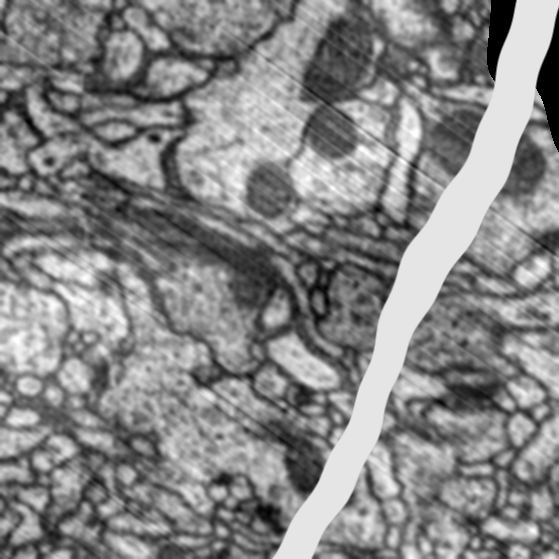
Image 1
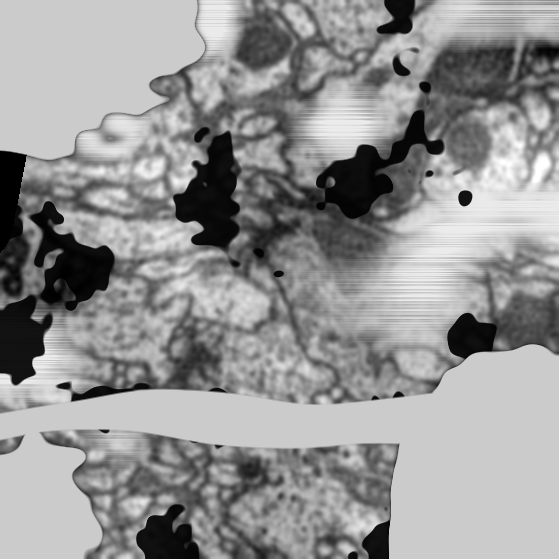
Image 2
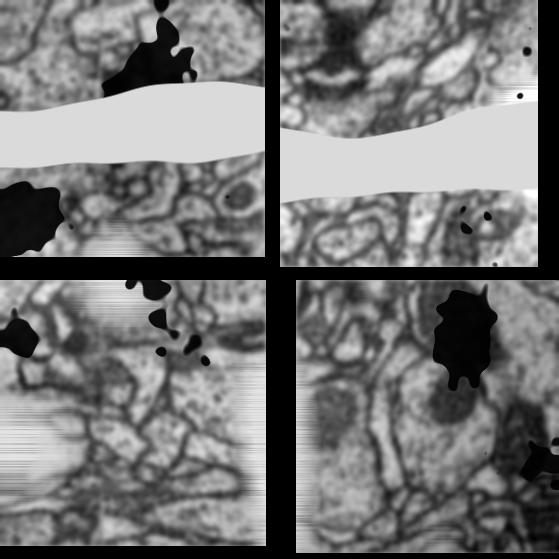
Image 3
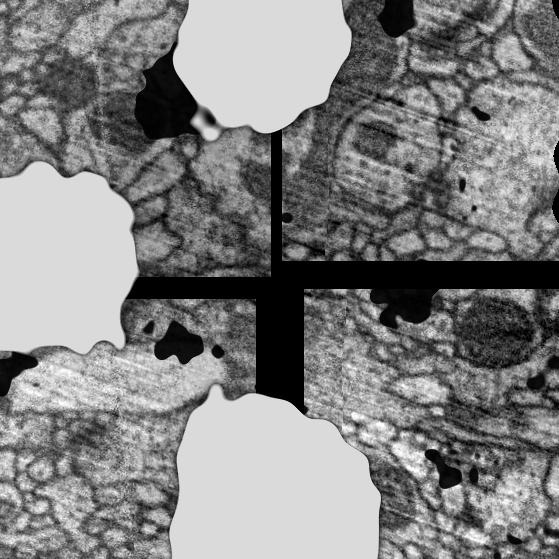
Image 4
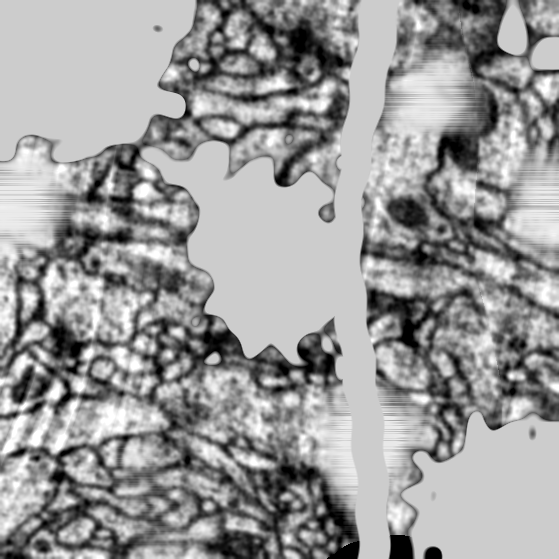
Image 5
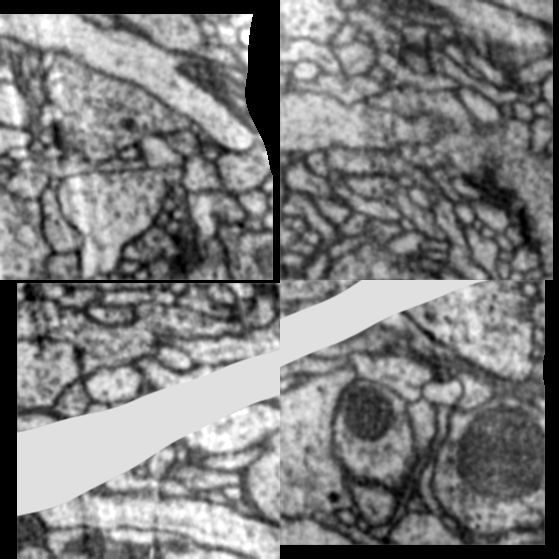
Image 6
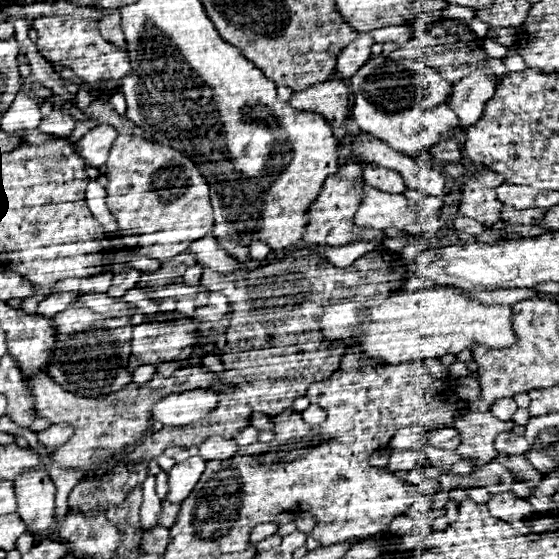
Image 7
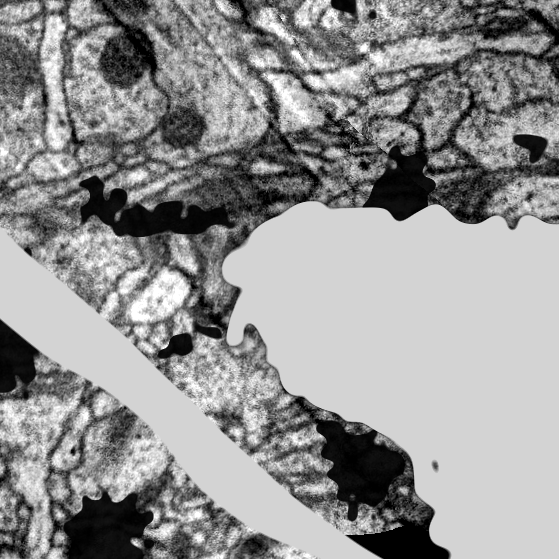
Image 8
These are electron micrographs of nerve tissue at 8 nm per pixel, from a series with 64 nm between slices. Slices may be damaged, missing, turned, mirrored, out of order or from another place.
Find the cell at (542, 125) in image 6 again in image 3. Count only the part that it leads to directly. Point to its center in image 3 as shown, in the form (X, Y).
(482, 98)

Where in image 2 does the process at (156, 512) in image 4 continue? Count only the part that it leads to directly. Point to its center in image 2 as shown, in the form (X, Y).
(226, 475)

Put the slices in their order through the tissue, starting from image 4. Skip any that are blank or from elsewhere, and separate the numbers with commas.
4, 7, 2, 3, 1, 8, 5, 6

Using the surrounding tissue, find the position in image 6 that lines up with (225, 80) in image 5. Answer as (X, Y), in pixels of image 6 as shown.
(185, 315)

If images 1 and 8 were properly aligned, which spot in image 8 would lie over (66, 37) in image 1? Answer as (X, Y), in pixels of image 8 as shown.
(388, 15)

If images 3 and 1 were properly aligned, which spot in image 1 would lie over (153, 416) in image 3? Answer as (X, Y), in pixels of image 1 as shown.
(27, 127)

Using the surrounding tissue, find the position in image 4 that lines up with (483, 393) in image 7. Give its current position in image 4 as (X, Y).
(59, 454)

